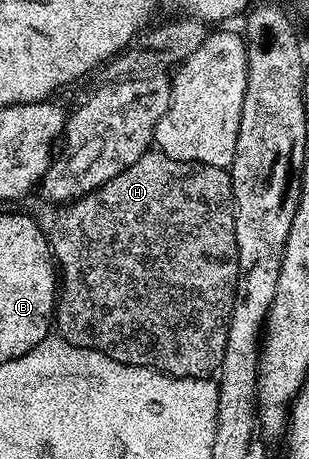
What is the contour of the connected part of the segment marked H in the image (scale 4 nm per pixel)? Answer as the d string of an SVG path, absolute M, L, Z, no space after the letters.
M149 150L142 154L142 158L138 158L138 162L134 162L134 166L126 166L126 170L122 170L122 174L110 178L110 182L98 186L90 194L83 196L81 200L73 200L72 203L63 205L57 212L60 213L57 214L56 221L52 224L52 232L50 228L50 247L55 263L58 265L58 299L54 313L54 328L60 337L79 348L93 348L94 350L98 350L102 354L106 354L123 364L154 368L158 372L167 372L169 376L211 377L219 369L222 358L224 357L226 338L228 337L228 319L232 316L232 307L236 305L236 280L240 277L240 259L238 258L238 246L236 245L236 207L234 206L234 198L232 197L231 171L227 168L206 166L198 162L182 162L181 160L174 159L173 156L167 156L159 150Z

